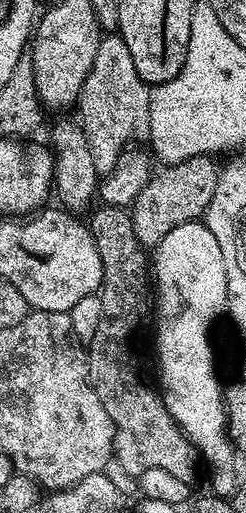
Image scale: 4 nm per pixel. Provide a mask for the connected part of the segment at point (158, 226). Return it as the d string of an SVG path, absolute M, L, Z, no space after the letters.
M208 155L191 157L185 161L165 164L149 176L130 206L132 234L140 247L155 247L179 224L195 221L203 214L216 190L218 165L212 161L215 160Z

